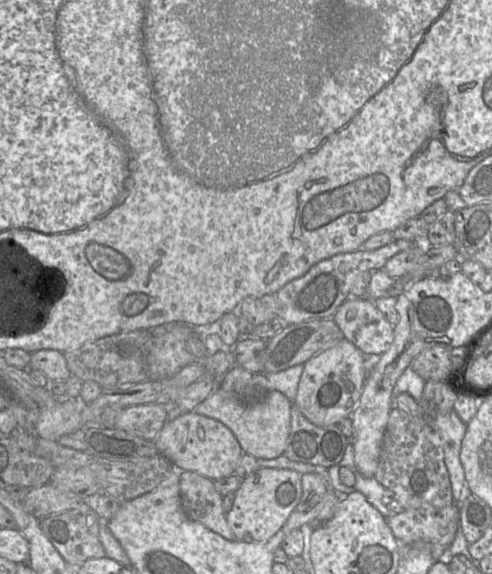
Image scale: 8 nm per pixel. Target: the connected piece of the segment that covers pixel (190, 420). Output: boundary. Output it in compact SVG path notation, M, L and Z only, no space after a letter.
M191 411L166 421L154 443L159 453L168 458L177 470L196 472L211 480L232 475L243 455L239 442L226 425Z

